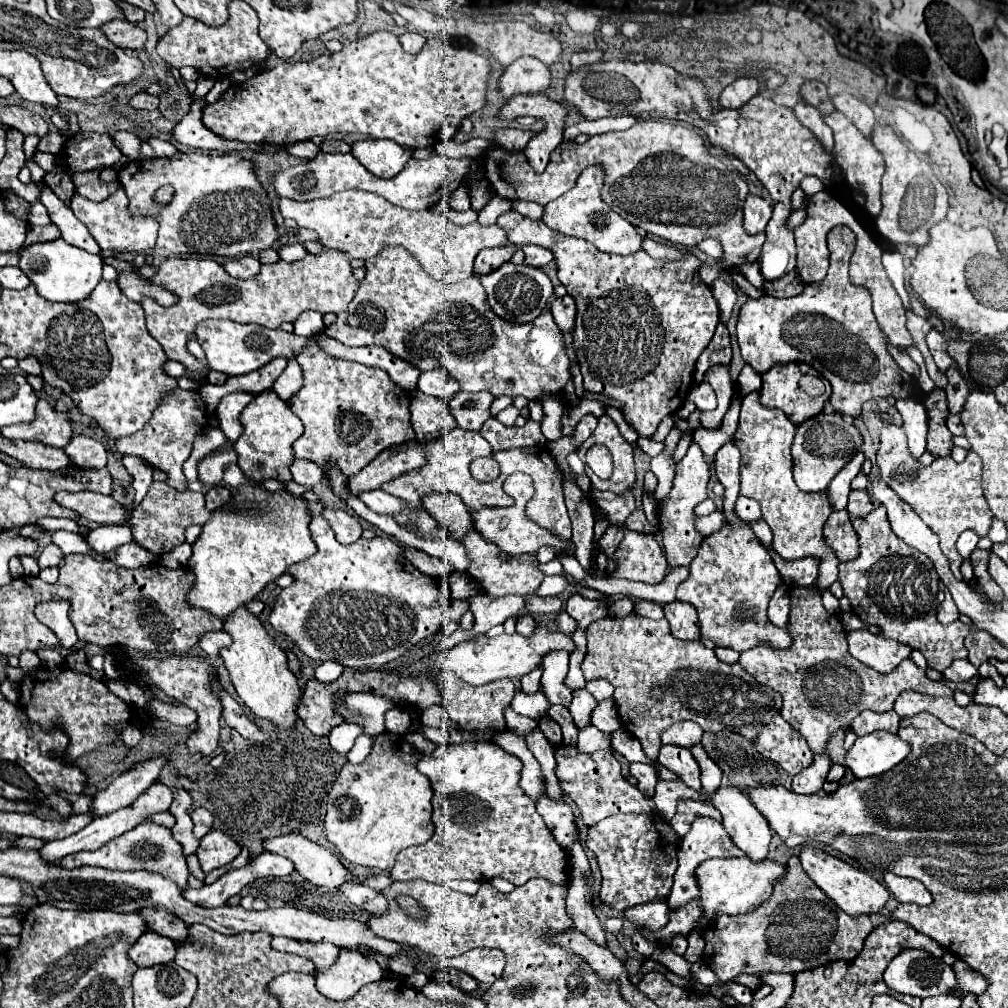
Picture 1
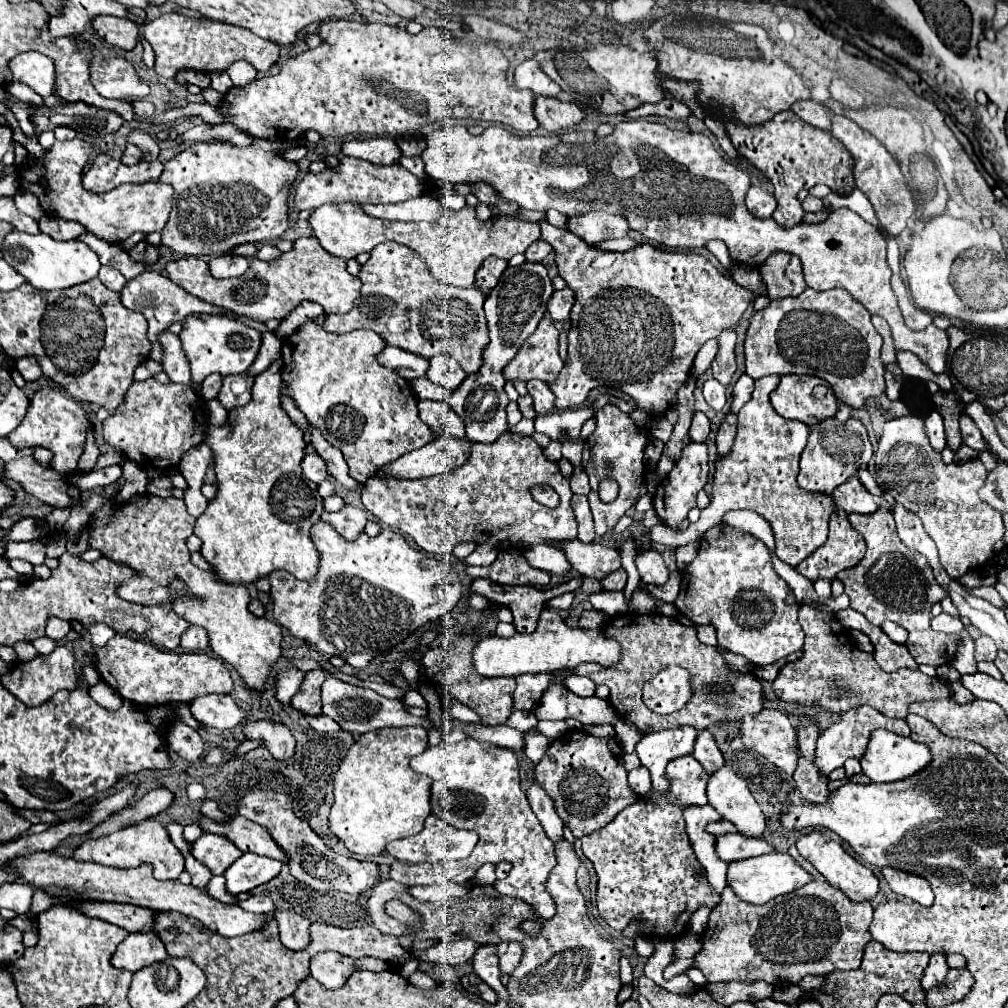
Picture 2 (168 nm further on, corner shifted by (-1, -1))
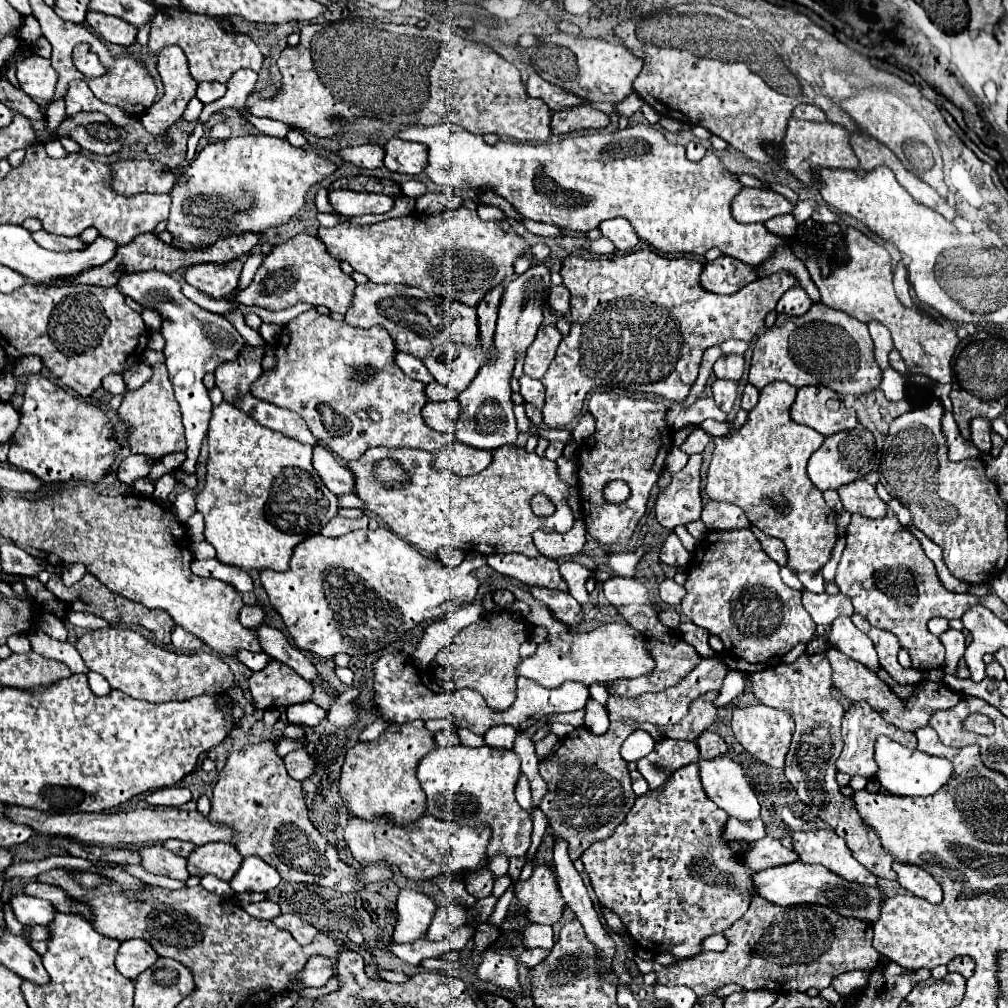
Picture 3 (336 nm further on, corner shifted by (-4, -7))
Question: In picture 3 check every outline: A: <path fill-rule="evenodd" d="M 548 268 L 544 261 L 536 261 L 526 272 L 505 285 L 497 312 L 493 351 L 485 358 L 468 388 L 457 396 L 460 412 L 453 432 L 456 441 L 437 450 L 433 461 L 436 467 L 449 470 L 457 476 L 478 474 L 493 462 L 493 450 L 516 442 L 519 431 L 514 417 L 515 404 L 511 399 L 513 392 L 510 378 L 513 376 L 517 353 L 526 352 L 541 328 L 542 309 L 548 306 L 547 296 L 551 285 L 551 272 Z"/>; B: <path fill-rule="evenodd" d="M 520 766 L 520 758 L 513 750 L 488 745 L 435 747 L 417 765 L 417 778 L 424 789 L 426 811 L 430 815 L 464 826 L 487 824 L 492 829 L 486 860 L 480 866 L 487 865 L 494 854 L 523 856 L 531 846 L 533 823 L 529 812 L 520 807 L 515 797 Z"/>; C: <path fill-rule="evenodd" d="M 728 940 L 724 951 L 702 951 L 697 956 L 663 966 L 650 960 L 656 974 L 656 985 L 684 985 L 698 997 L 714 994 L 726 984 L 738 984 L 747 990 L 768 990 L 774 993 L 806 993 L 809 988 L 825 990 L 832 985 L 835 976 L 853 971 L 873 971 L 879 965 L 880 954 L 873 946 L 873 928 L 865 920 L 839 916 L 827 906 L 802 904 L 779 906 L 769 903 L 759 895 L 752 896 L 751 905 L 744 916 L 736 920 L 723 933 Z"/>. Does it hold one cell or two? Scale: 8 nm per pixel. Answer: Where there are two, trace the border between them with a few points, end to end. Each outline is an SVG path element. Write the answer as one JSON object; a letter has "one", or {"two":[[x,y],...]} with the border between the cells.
{"A":{"two":[[456,441],[474,447],[491,451]]},"B":"one","C":"one"}

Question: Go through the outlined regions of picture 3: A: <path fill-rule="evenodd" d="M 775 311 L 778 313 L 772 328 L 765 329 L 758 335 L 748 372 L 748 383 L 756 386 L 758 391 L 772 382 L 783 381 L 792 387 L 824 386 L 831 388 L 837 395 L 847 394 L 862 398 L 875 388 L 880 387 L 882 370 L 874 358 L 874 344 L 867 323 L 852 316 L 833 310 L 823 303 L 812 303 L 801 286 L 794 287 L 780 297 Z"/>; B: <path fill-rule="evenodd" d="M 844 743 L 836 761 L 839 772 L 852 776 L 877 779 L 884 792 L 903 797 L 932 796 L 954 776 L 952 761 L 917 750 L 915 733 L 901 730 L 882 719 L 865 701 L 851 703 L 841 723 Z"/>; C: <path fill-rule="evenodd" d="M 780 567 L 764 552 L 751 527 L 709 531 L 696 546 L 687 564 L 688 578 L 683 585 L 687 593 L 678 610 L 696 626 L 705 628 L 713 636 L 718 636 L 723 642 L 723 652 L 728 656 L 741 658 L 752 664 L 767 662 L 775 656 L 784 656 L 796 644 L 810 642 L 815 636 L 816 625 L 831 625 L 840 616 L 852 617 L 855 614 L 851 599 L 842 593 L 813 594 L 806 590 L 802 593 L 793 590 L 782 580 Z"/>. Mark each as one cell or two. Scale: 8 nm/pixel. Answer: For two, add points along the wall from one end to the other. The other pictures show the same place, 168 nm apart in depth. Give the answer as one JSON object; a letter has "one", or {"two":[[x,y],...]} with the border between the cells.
{"A":{"two":[[812,303],[806,311],[799,315],[778,313]]},"B":{"two":[[916,749],[881,734],[872,745],[873,760],[877,767],[875,777]]},"C":{"two":[[802,593],[801,604],[816,624]]}}

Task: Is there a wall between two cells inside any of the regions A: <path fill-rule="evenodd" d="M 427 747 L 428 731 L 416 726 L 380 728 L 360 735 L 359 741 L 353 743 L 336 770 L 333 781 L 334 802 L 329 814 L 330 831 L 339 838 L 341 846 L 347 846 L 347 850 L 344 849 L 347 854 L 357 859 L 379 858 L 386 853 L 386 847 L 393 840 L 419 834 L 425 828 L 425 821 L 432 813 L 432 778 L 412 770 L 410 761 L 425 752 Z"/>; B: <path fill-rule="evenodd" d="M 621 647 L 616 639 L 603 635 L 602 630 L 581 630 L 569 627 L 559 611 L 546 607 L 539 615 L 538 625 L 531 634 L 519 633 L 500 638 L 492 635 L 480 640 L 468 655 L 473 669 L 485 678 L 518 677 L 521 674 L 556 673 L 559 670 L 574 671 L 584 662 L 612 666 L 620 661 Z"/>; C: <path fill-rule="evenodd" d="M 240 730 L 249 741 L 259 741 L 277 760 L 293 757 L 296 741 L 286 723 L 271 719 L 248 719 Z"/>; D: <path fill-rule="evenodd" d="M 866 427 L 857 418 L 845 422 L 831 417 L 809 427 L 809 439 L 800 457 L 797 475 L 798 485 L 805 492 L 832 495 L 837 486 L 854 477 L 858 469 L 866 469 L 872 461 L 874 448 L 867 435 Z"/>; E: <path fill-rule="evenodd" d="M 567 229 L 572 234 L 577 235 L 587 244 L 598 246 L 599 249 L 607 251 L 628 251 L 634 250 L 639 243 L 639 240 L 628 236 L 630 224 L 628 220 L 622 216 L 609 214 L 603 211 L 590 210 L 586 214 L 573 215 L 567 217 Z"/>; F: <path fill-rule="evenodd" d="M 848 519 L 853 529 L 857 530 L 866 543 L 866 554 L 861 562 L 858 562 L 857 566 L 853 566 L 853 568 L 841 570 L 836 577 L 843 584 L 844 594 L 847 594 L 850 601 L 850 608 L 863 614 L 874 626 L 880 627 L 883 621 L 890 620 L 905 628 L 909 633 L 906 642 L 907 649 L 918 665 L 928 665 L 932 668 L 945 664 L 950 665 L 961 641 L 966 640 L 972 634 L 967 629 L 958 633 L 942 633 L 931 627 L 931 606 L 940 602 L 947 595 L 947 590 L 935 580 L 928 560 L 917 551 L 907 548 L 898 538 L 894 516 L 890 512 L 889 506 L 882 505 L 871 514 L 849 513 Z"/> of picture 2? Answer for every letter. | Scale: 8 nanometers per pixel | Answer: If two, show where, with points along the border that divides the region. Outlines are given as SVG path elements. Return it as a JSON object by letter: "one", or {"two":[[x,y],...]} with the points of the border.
{"A":"one","B":"one","C":"one","D":"one","E":{"two":[[627,235],[622,238],[608,239],[597,245]]},"F":"one"}

